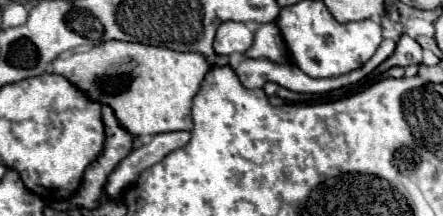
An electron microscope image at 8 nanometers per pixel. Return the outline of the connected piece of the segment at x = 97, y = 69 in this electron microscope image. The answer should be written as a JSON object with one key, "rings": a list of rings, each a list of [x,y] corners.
{"rings":[[[118,40],[98,44],[88,52],[76,52],[68,58],[56,58],[52,68],[88,92],[92,100],[112,106],[118,122],[132,136],[192,130],[192,98],[210,70],[206,58],[196,52],[174,52]]]}

